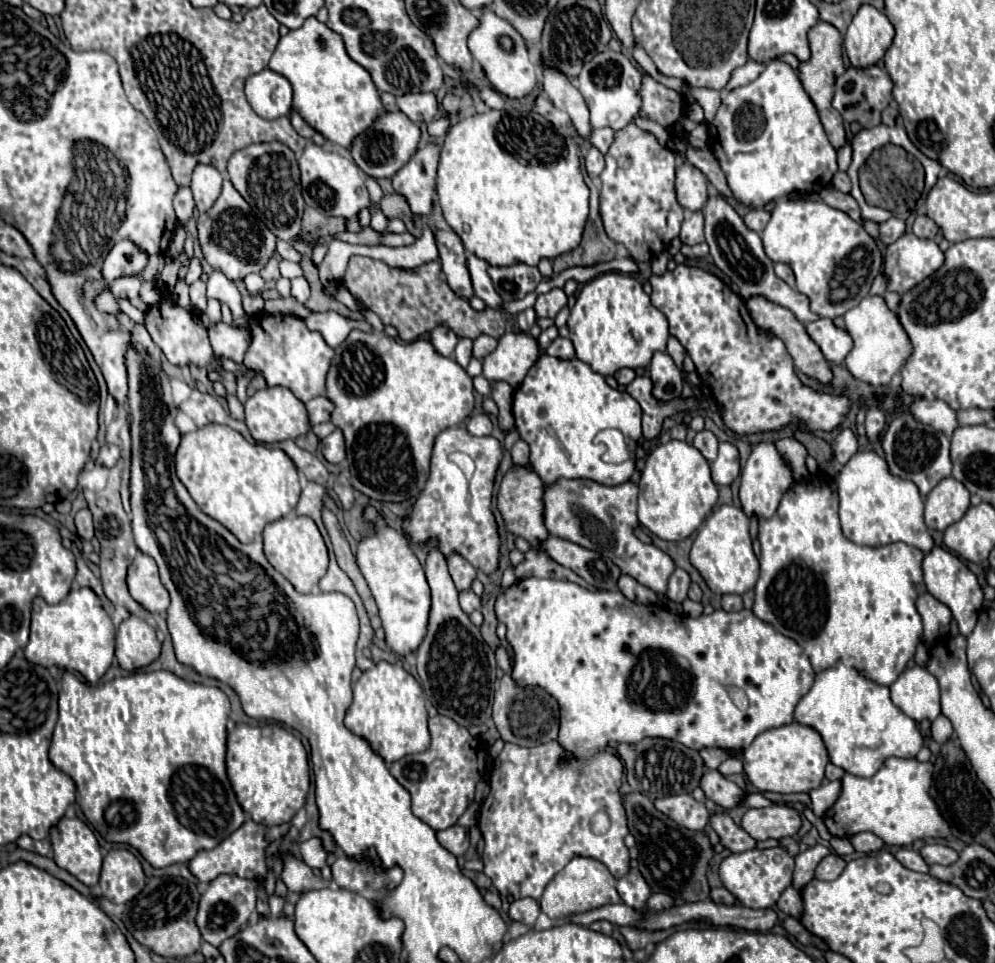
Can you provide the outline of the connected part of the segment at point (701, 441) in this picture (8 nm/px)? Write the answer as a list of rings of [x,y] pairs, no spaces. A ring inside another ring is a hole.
[[[709,430],[697,432],[697,436],[695,436],[695,440],[693,440],[693,446],[703,454],[703,458],[705,458],[709,464],[717,458],[717,438],[713,436],[713,432],[709,432]]]

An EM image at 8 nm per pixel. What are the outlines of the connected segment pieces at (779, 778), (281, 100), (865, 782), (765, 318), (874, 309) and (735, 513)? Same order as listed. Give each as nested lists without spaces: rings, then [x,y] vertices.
[[[791,722],[789,726],[773,728],[767,730],[765,734],[759,734],[753,740],[751,748],[743,752],[743,768],[751,784],[759,792],[775,794],[799,794],[815,790],[823,782],[827,762],[829,762],[827,748],[819,732],[799,722]]]
[[[269,68],[247,78],[245,96],[251,108],[263,118],[273,120],[291,112],[291,84]]]
[[[887,758],[881,770],[871,778],[859,778],[845,774],[841,780],[841,794],[837,802],[825,812],[823,822],[827,830],[837,838],[851,838],[859,832],[873,832],[887,846],[911,848],[915,840],[943,838],[953,840],[947,820],[941,816],[935,800],[931,798],[933,764]]]
[[[751,298],[751,300],[747,302],[747,308],[749,308],[751,318],[755,320],[755,324],[757,324],[761,330],[765,330],[767,334],[777,336],[777,338],[781,338],[781,340],[785,342],[785,346],[787,346],[787,350],[789,350],[789,354],[791,354],[791,358],[793,358],[793,364],[795,364],[795,368],[797,368],[799,372],[807,374],[809,378],[819,380],[819,382],[825,384],[825,386],[831,386],[833,372],[831,372],[829,362],[827,362],[825,356],[821,354],[819,346],[809,338],[809,334],[805,332],[805,326],[795,318],[795,314],[793,314],[789,308],[779,306],[779,304],[773,304],[773,302],[765,300],[765,298]]]
[[[865,296],[861,304],[851,308],[845,316],[845,328],[851,334],[855,346],[845,358],[847,370],[863,382],[869,382],[873,386],[889,384],[891,378],[901,370],[903,362],[911,354],[909,338],[897,318],[895,312],[891,312],[885,304],[883,296]]]
[[[717,506],[711,512],[697,532],[689,558],[715,594],[745,594],[755,586],[759,576],[759,562],[749,538],[749,518],[735,506]]]

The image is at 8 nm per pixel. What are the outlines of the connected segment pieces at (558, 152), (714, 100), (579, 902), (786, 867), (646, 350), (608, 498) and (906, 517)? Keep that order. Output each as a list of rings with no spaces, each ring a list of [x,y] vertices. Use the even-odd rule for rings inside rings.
[[[515,108],[487,110],[449,128],[437,170],[437,198],[447,224],[465,248],[491,266],[513,266],[517,262],[537,266],[543,258],[553,260],[571,252],[581,242],[589,214],[589,188],[583,182],[571,138],[559,136],[541,114]]]
[[[689,86],[689,94],[695,98],[695,102],[703,108],[704,119],[711,122],[721,103],[721,96],[717,90],[709,90],[709,88],[691,88]]]
[[[575,856],[561,872],[555,874],[555,878],[547,884],[539,904],[541,910],[551,918],[551,920],[561,920],[577,912],[587,912],[593,908],[599,908],[603,904],[619,904],[621,898],[615,890],[615,878],[609,872],[609,868],[595,860],[595,858],[585,858],[585,856]]]
[[[775,846],[767,850],[747,850],[739,854],[727,856],[719,866],[719,876],[723,880],[723,886],[747,908],[771,908],[777,904],[781,892],[791,886],[793,878],[793,866],[795,860],[789,856],[787,850]]]
[[[617,272],[601,274],[581,288],[567,328],[577,358],[603,376],[613,376],[621,368],[645,368],[657,350],[667,348],[669,340],[667,318],[651,306],[641,282]]]
[[[593,480],[555,482],[545,488],[545,526],[553,536],[605,554],[621,568],[623,574],[629,574],[639,584],[663,596],[675,564],[665,552],[653,544],[643,544],[633,534],[633,528],[637,526],[637,492],[637,484],[633,482],[625,482],[621,486],[603,486]]]
[[[857,452],[837,476],[839,518],[845,538],[863,546],[885,546],[905,542],[927,552],[933,548],[933,538],[923,522],[923,502],[917,486],[909,480],[893,478],[885,460],[875,452]]]

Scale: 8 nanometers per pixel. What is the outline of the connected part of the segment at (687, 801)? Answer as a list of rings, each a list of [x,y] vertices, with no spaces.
[[[691,794],[659,798],[655,800],[655,806],[657,810],[661,810],[665,816],[669,816],[687,830],[703,830],[709,822],[707,808],[701,802],[697,802]]]

